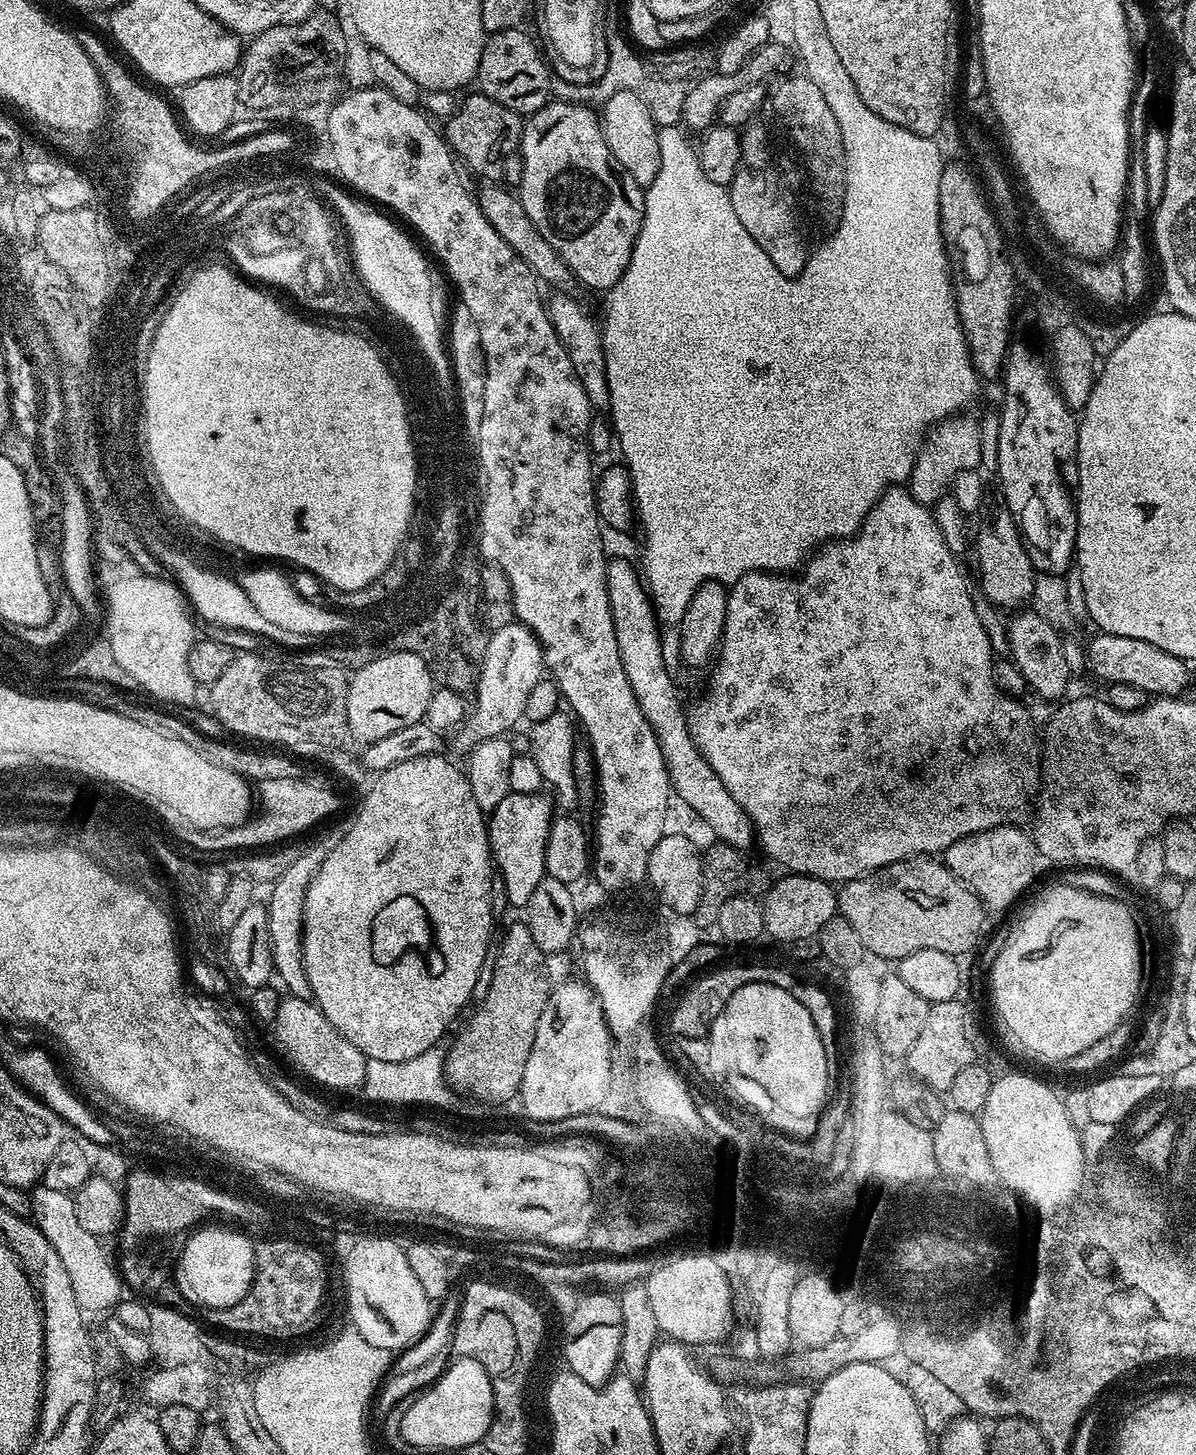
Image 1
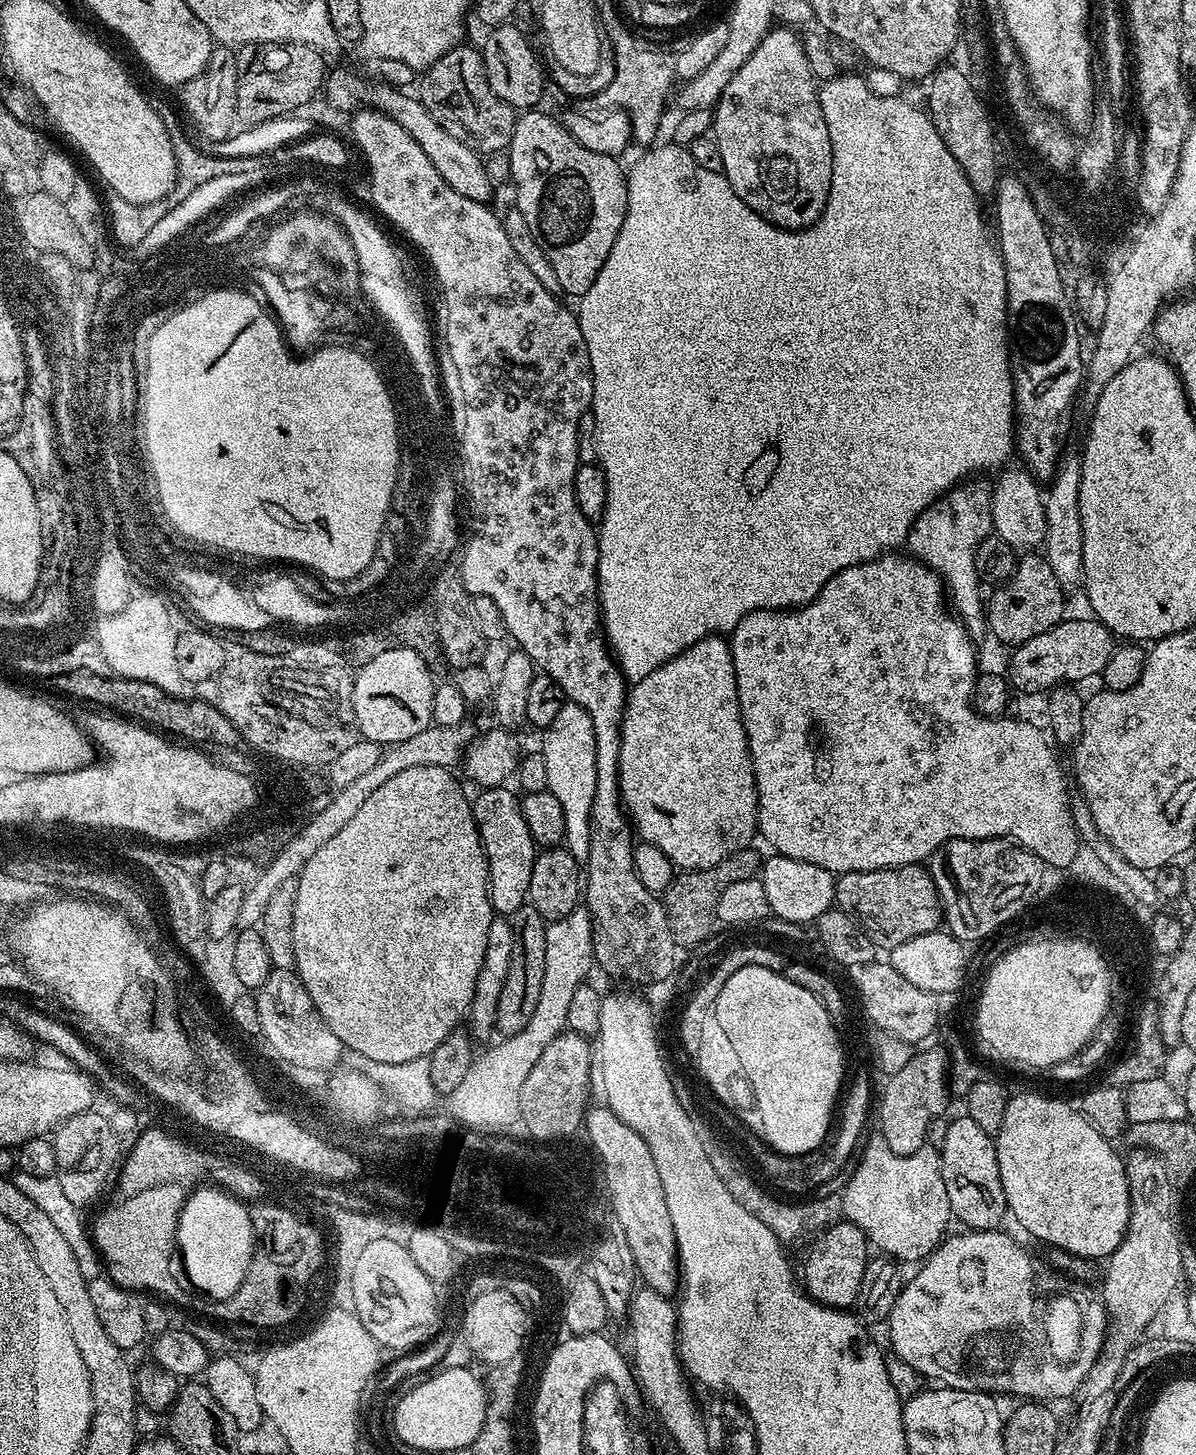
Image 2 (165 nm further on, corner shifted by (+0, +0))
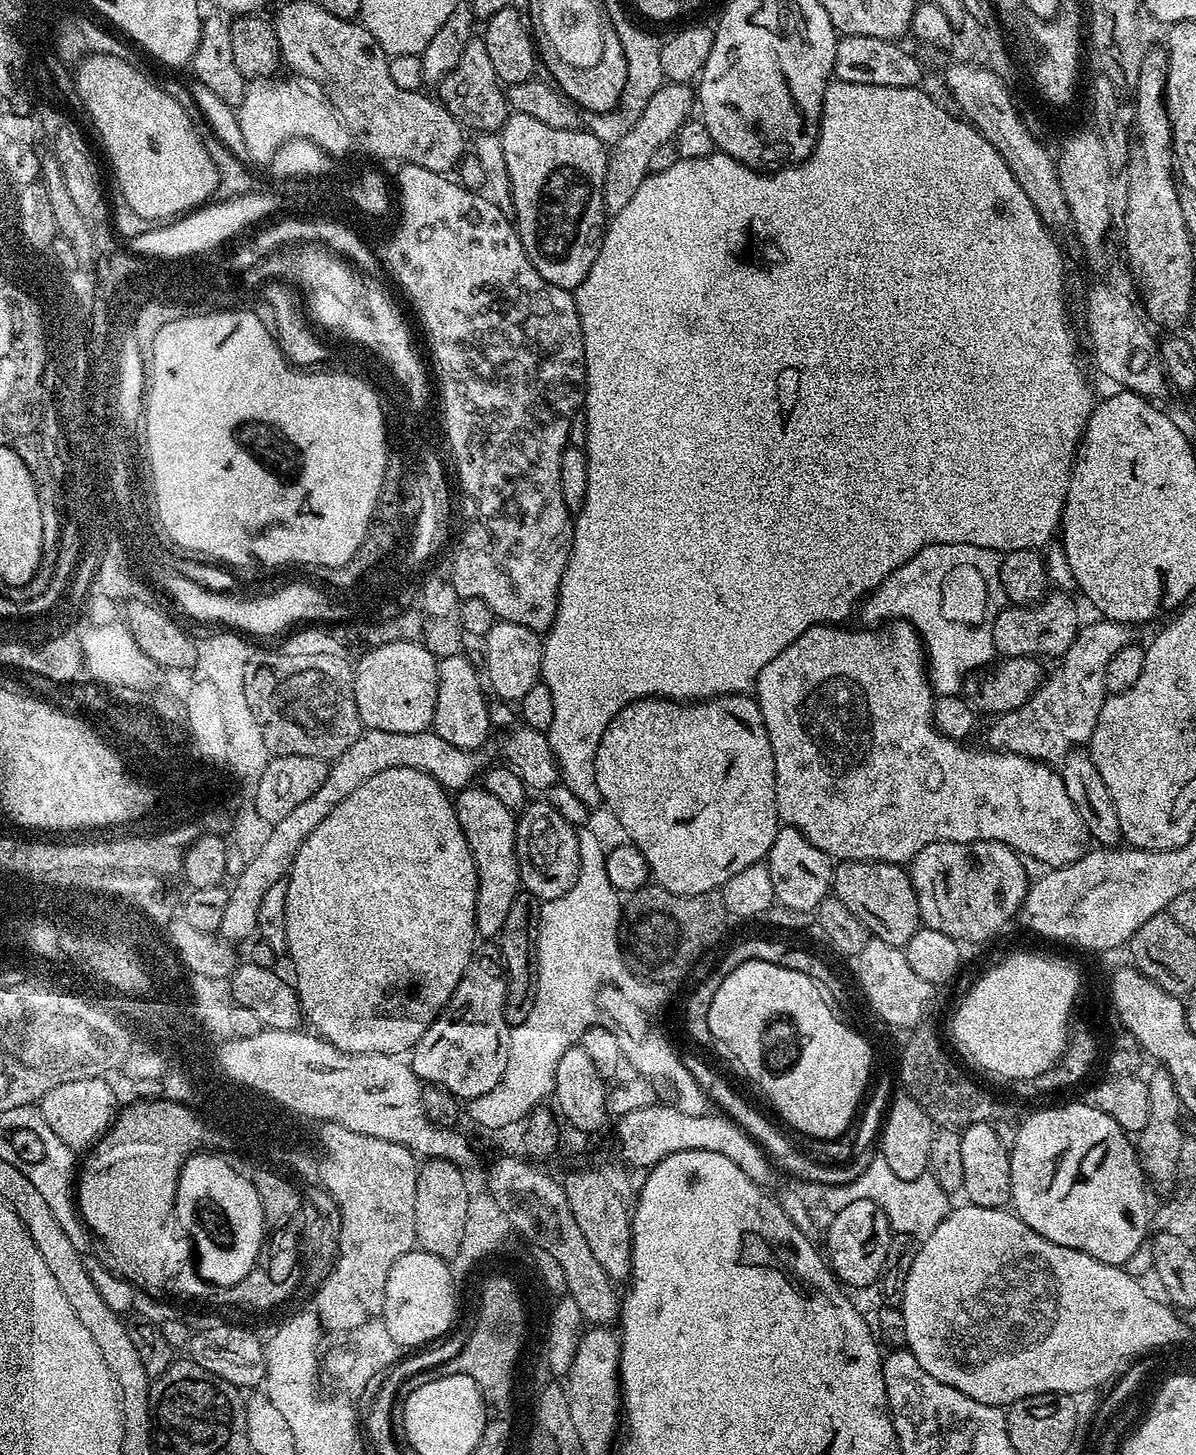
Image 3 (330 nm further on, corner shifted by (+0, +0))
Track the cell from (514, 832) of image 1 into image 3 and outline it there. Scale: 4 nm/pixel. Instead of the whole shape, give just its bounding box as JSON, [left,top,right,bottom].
[454,786,522,937]

